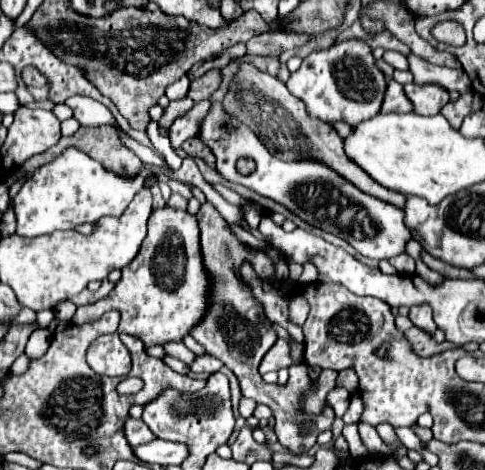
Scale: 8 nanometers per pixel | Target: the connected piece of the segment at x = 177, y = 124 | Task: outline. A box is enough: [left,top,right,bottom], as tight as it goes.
[170,100,210,148]

